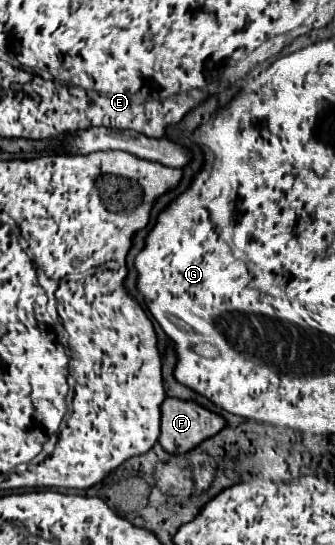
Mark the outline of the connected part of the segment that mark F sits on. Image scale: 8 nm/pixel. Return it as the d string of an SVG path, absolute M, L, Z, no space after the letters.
M167 397L161 405L159 445L167 453L187 453L201 441L223 429L225 421L217 413L193 403Z

